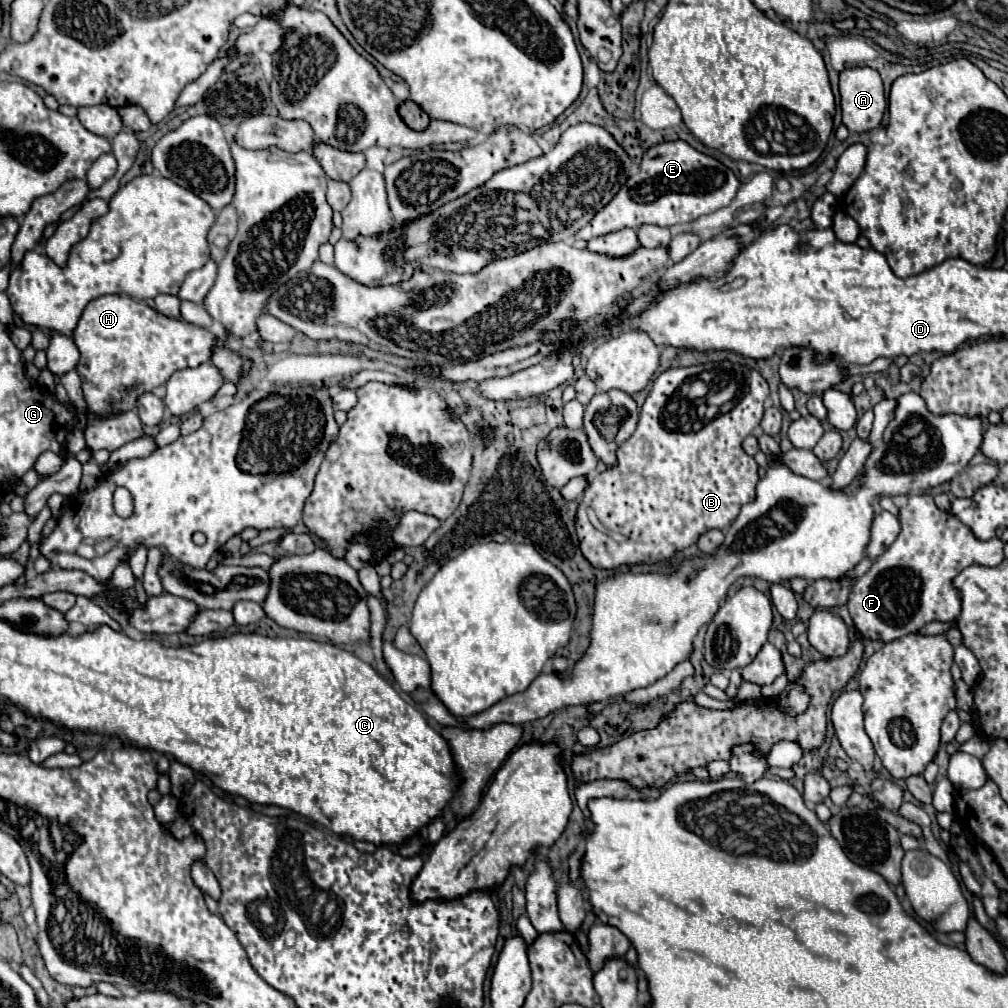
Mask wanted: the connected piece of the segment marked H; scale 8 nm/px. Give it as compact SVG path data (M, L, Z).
M102 295L92 299L86 305L84 313L80 315L76 331L72 333L72 341L80 351L80 361L76 365L76 371L82 379L82 391L88 403L88 413L92 415L100 415L100 409L116 407L124 399L124 395L132 389L140 389L140 395L148 393L154 387L164 385L174 371L186 367L198 367L200 363L206 363L216 343L214 335L208 329L166 317L148 303L136 301L128 295Z

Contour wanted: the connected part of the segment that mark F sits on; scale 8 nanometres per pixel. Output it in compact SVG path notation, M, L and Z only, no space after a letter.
M912 495L908 499L908 505L900 509L900 523L902 531L898 539L878 557L878 561L870 567L870 571L860 577L850 591L848 597L848 611L854 619L856 629L864 635L864 639L870 641L894 641L898 637L904 637L908 633L916 633L922 625L930 621L942 621L952 623L960 615L960 595L952 585L952 579L970 565L984 565L984 567L996 567L1002 559L1002 547L1004 543L1000 539L988 539L980 541L972 535L972 531L960 523L952 513L940 511L932 499L932 495Z

